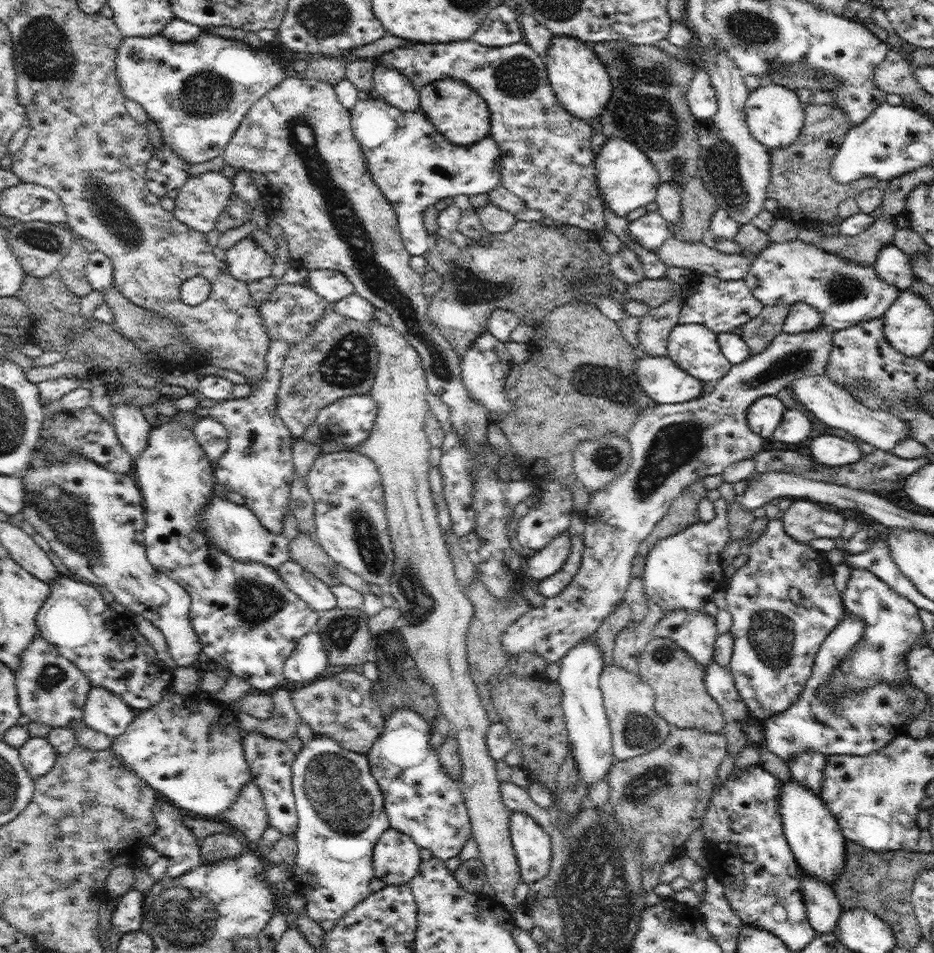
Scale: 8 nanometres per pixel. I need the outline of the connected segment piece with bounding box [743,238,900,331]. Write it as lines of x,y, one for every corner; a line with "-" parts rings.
798,238
786,243
771,243
759,252
743,280
760,306
790,306
802,302
816,308
821,313
822,324
836,331
883,317
900,292
896,286
884,283
872,265
844,261
820,248
801,243

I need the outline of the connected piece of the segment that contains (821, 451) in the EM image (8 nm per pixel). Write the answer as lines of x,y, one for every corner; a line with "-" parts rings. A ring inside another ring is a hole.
820,435
812,439
807,454
819,466
844,466
861,459
858,444
836,435

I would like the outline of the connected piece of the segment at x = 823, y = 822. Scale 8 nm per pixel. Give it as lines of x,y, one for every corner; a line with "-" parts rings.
792,780
780,786
778,812
782,816
784,836
796,863
810,877
832,884
845,864
847,840
842,834
838,820
826,807
821,796
817,796
808,786

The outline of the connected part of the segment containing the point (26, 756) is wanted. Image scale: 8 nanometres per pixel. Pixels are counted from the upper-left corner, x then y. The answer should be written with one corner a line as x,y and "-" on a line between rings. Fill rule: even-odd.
30,738
18,750
21,763
32,778
45,776
54,767
57,751
47,738

